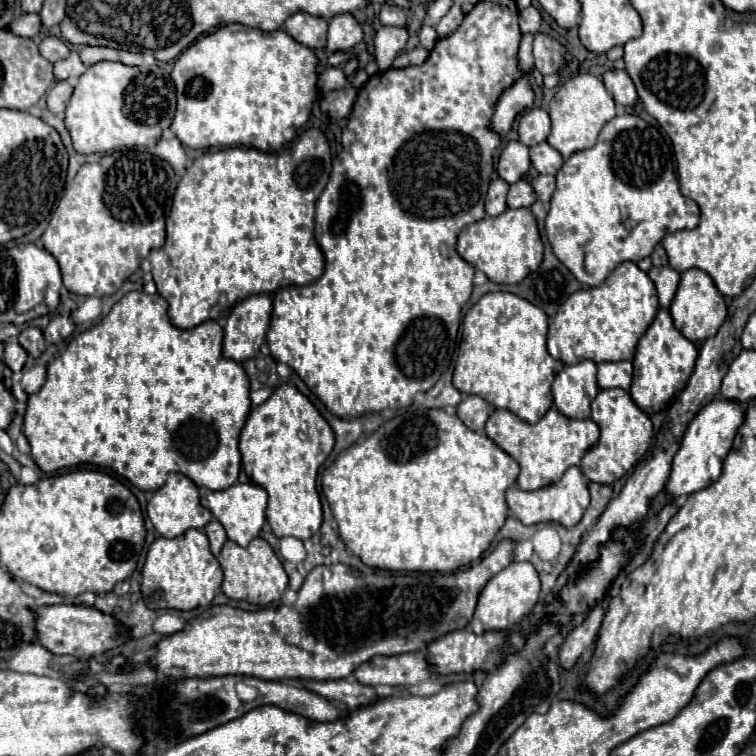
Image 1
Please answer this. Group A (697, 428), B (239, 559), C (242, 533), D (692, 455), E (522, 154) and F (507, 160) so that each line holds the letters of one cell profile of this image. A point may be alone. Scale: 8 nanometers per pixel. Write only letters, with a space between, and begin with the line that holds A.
A D
B
C
E F

